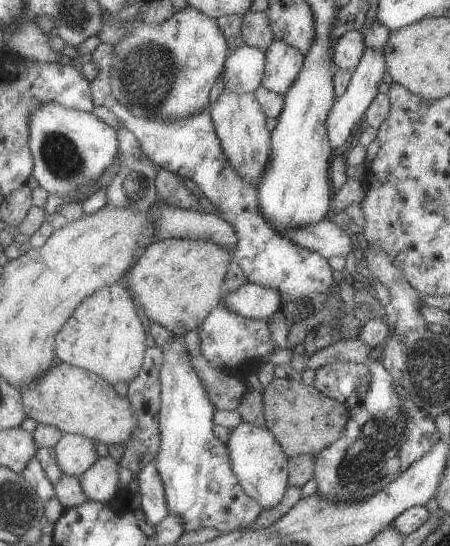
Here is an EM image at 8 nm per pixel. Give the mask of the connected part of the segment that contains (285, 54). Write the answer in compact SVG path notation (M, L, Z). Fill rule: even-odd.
M276 38L266 50L266 61L267 70L262 85L285 96L302 70L304 56L288 42Z

